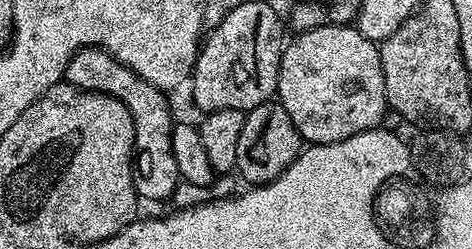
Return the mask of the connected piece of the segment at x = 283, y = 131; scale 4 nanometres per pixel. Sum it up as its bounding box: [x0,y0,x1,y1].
[237,101,303,185]

